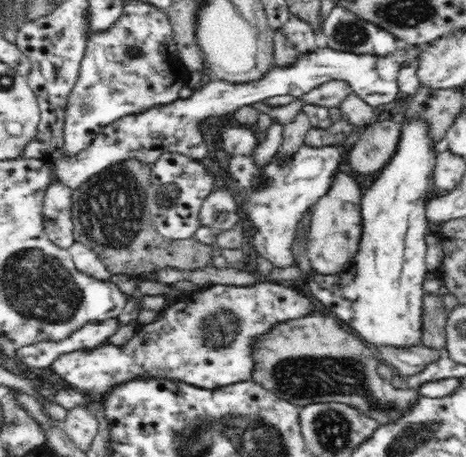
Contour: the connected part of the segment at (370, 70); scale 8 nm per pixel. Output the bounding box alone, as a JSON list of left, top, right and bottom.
[51,46,422,190]

